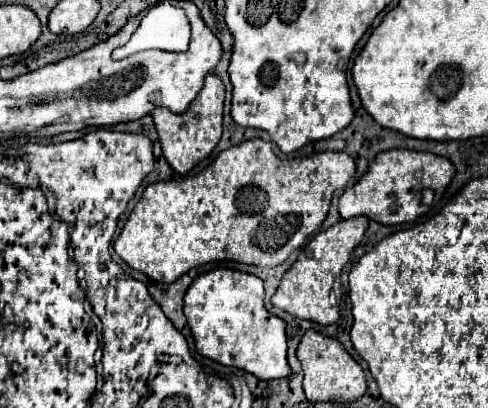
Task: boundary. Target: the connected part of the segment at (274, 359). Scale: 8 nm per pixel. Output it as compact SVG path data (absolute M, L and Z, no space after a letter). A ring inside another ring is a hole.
M216 268L198 276L184 296L184 316L196 340L196 350L202 356L224 366L246 370L262 380L286 378L290 374L290 366L286 360L286 324L264 308L264 284L258 276L230 268Z

